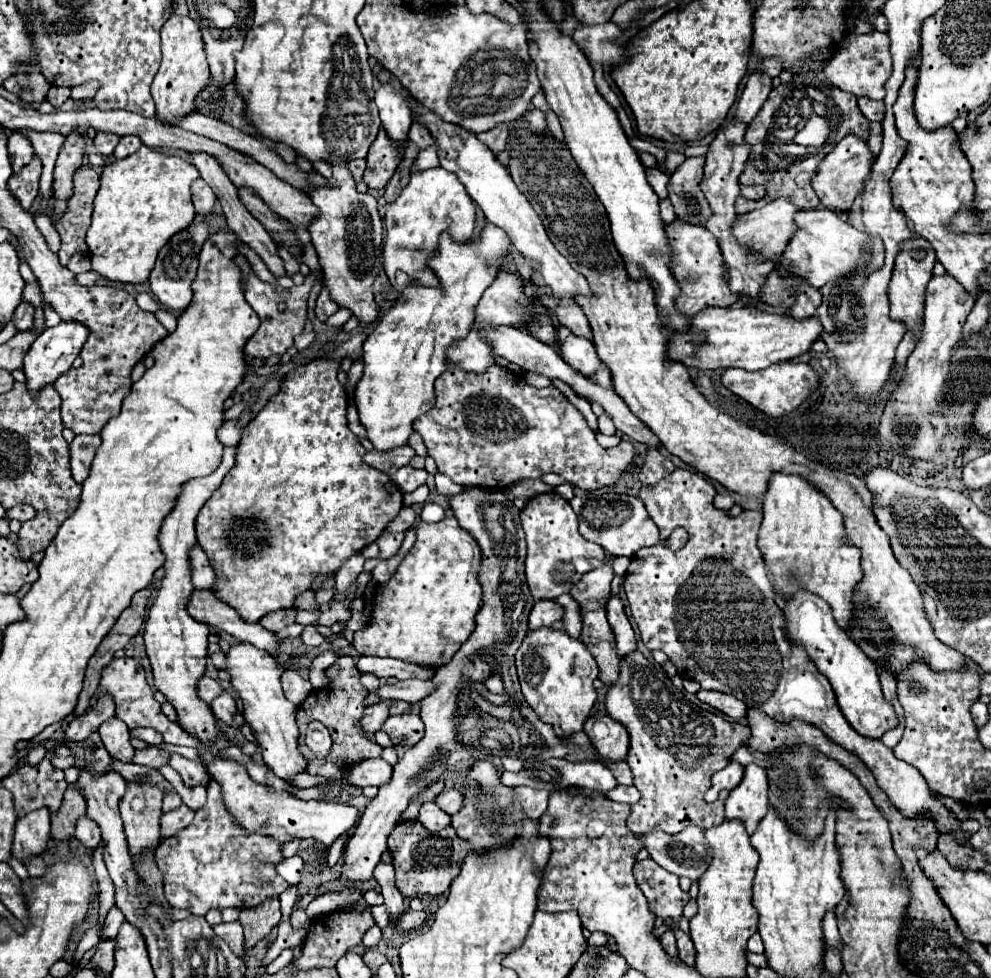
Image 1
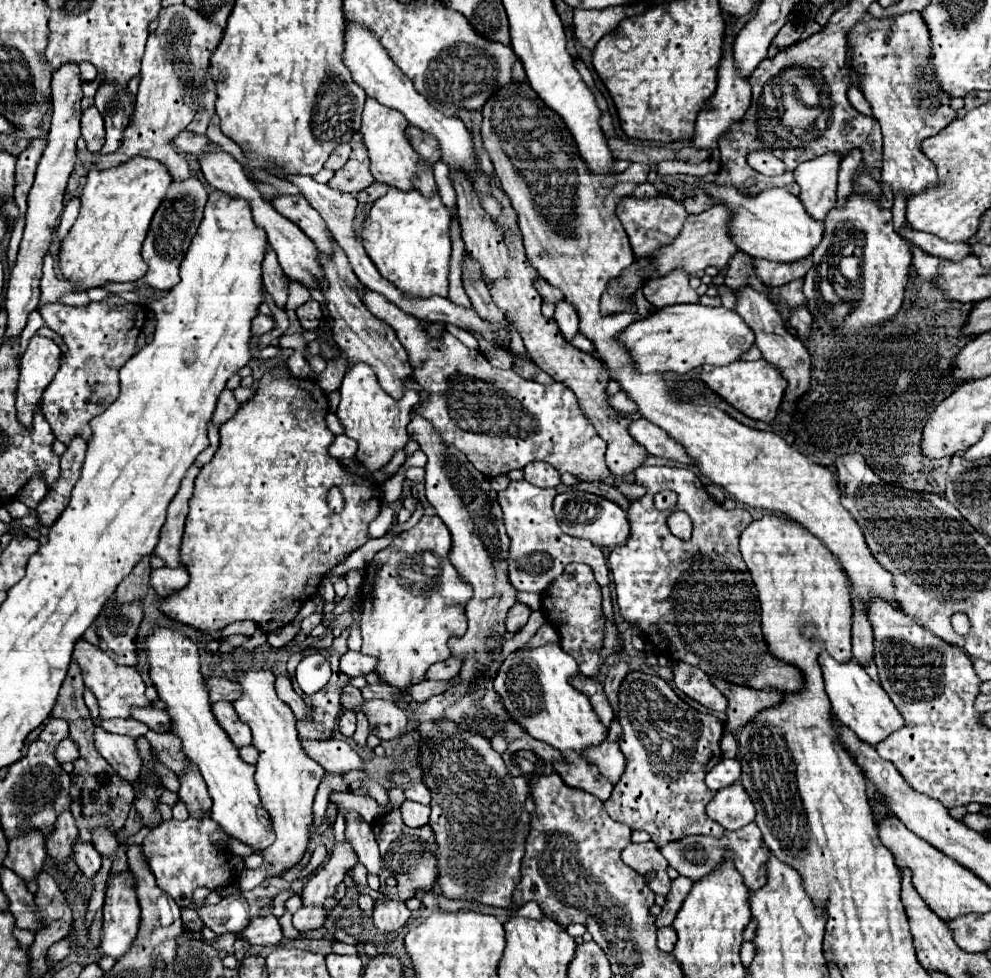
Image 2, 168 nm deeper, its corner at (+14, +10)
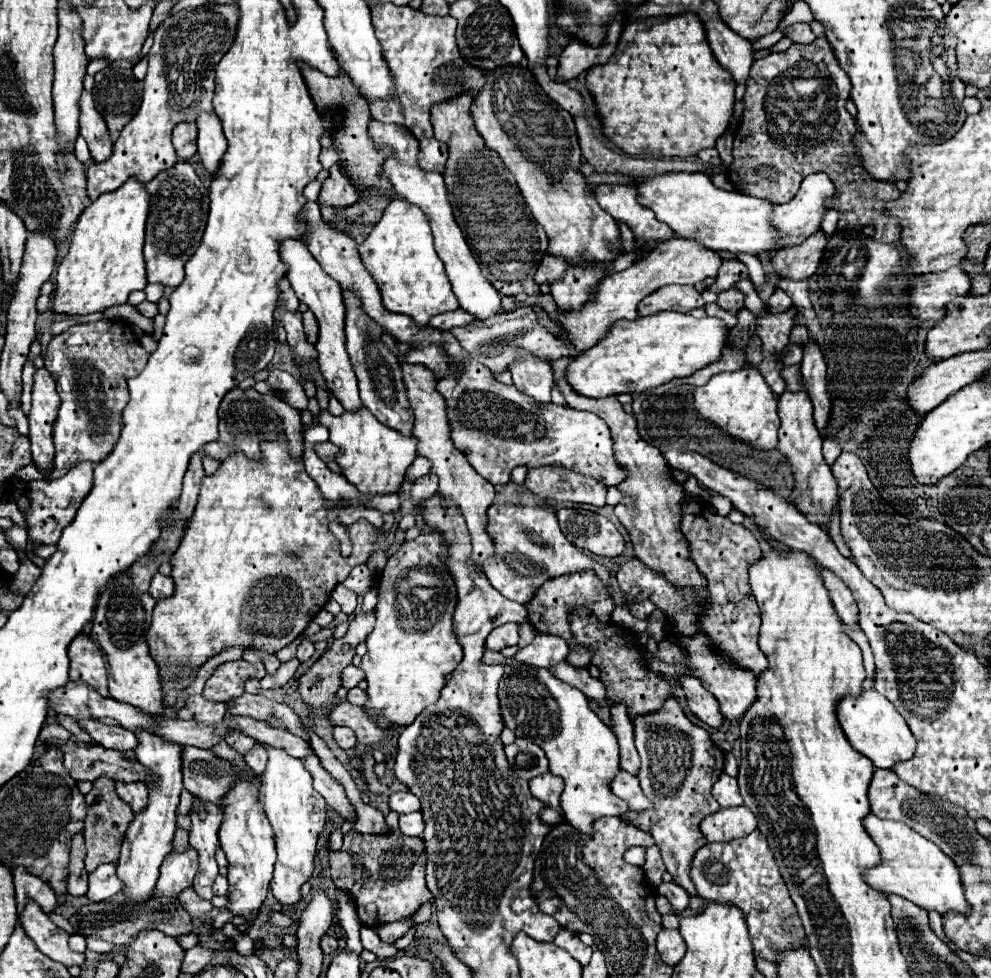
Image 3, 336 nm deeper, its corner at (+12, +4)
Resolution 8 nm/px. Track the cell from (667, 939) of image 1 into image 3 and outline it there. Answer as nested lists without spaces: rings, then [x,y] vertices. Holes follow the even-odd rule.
[[[661,883],[661,885],[657,887],[657,891],[659,895],[665,895],[665,897],[669,899],[669,903],[675,907],[677,913],[683,911],[683,907],[689,905],[689,895],[687,895],[687,891],[685,891],[683,887],[675,885],[675,883]]]

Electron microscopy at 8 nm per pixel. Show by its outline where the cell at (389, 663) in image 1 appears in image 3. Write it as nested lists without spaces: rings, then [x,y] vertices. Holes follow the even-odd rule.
[[[347,665],[347,667],[343,669],[343,673],[341,673],[341,685],[343,685],[345,689],[357,687],[357,683],[363,681],[363,679],[365,679],[363,671],[361,671],[359,667],[355,667],[355,665]]]

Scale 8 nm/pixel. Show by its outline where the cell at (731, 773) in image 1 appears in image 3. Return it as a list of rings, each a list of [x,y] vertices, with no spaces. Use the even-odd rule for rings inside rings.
[[[725,773],[713,785],[713,797],[717,799],[717,803],[723,809],[725,807],[739,807],[739,805],[743,805],[743,799],[739,795],[739,787],[737,787],[737,779],[733,779],[733,777],[725,775]]]

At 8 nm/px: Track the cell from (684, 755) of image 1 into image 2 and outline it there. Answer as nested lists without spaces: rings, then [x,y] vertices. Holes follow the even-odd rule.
[[[629,671],[619,687],[617,699],[617,717],[623,729],[619,747],[627,759],[627,767],[605,801],[609,817],[631,829],[647,831],[657,845],[685,835],[703,833],[721,837],[725,829],[705,813],[705,805],[715,795],[705,785],[705,773],[721,761],[719,743],[725,731],[723,721],[693,709],[657,675]]]

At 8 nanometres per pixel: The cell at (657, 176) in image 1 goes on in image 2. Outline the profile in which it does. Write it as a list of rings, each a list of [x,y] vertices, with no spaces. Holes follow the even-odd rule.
[[[513,81],[513,85],[499,89],[485,103],[481,135],[501,189],[519,217],[529,263],[549,285],[561,289],[565,301],[575,307],[579,313],[579,333],[595,345],[599,359],[619,383],[621,391],[637,403],[637,413],[683,445],[699,471],[731,497],[751,507],[785,513],[819,537],[841,561],[851,581],[851,595],[857,595],[865,607],[873,597],[897,605],[893,599],[893,575],[869,553],[861,527],[857,527],[853,515],[841,505],[841,491],[829,467],[811,461],[783,437],[747,427],[717,407],[687,405],[673,399],[663,375],[641,375],[635,361],[631,361],[631,353],[617,337],[637,321],[635,303],[629,303],[621,313],[601,315],[601,295],[607,291],[609,281],[617,279],[635,261],[615,207],[639,183],[647,181],[649,165],[631,163],[619,177],[589,173],[571,133],[543,105],[529,83]]]

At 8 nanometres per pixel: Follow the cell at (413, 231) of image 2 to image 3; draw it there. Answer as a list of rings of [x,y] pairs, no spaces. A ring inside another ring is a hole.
[[[393,199],[387,205],[381,221],[371,229],[359,245],[363,265],[375,279],[381,303],[391,313],[405,313],[417,327],[429,323],[433,315],[459,309],[459,301],[451,291],[443,261],[435,253],[433,235],[425,213],[405,199]]]

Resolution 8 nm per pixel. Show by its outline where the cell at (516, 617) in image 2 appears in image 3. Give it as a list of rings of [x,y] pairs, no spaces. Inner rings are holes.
[[[507,623],[507,625],[495,627],[495,629],[489,633],[485,645],[487,645],[487,649],[491,649],[491,651],[503,651],[505,647],[517,645],[517,639],[519,639],[517,623]]]

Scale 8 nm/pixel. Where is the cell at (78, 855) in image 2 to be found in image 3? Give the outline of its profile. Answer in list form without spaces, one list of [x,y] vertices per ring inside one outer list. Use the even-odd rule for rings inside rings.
[[[99,865],[91,875],[89,875],[89,891],[87,897],[91,901],[105,901],[119,893],[123,885],[117,879],[115,865]]]

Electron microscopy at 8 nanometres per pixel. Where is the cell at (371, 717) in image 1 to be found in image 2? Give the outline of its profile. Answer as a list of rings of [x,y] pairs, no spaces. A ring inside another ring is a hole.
[[[343,709],[341,719],[339,719],[339,731],[345,737],[353,737],[353,733],[355,733],[355,713],[351,709]]]

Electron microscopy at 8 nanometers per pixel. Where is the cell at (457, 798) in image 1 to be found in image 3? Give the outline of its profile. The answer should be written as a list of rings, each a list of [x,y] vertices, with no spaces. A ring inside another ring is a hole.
[[[397,791],[389,795],[389,807],[391,811],[403,815],[403,813],[413,813],[413,811],[421,811],[421,803],[419,799],[411,793],[411,791]]]

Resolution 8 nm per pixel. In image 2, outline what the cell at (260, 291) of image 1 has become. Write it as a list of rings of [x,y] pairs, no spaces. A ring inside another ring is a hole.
[[[259,313],[259,315],[253,319],[253,327],[251,327],[253,337],[261,337],[261,335],[273,331],[273,329],[275,329],[275,321],[273,321],[271,315],[263,315],[263,313]]]

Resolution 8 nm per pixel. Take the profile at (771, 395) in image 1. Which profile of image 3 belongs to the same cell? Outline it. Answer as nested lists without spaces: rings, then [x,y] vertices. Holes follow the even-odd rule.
[[[741,369],[733,373],[713,375],[707,385],[695,389],[693,405],[701,419],[711,421],[725,435],[753,445],[753,449],[757,451],[771,451],[777,447],[777,401],[757,369]]]

